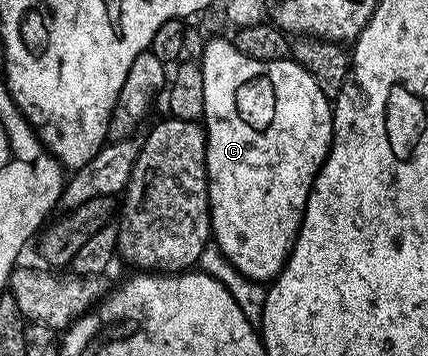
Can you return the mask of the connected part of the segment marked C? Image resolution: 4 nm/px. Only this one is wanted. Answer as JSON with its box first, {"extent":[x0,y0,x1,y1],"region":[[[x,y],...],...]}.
{"extent":[200,38,333,281],"region":[[[210,38],[204,44],[200,64],[211,239],[239,273],[249,279],[272,281],[293,252],[313,182],[333,144],[331,101],[315,85],[315,77],[292,58],[270,63],[255,61],[239,53],[228,38]]]}

